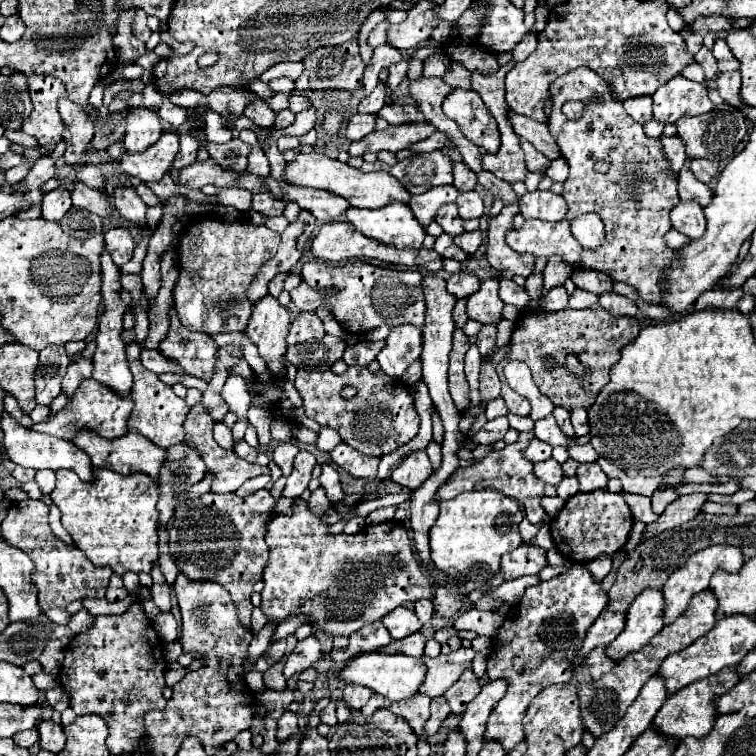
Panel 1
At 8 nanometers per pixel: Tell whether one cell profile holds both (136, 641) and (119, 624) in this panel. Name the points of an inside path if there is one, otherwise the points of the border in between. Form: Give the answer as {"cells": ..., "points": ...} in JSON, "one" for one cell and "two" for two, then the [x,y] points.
{"cells":"one","points":[[125,633]]}

